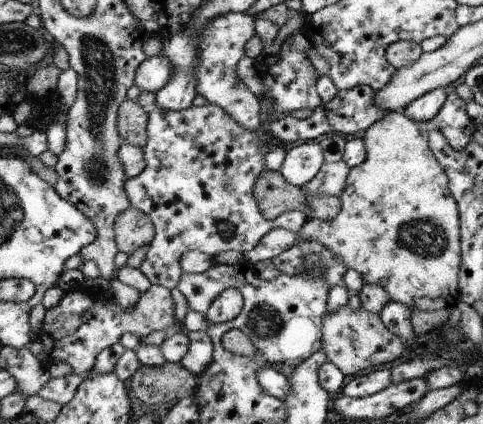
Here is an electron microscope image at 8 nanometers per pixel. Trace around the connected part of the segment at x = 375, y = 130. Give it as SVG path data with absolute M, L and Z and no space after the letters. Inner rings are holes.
M402 111L385 114L365 130L366 158L363 163L350 168L349 181L340 195L341 213L325 221L308 219L297 233L285 228L271 230L253 250L243 253L243 263L250 266L256 262L271 261L292 248L299 239L317 242L328 248L347 270L354 269L360 273L364 285L379 285L385 289L391 301L402 303L409 309L447 309L453 299L453 288L459 287L461 275L461 212L450 191L449 176L431 151L429 127L429 123L415 121Z

